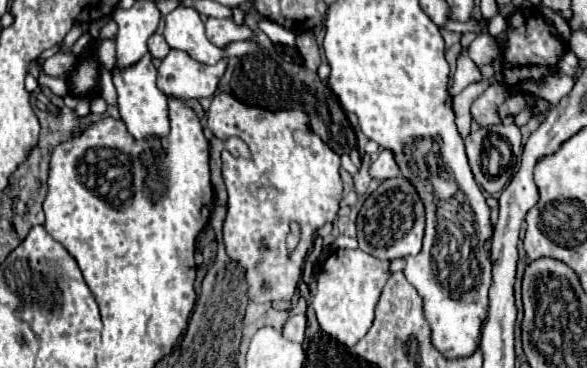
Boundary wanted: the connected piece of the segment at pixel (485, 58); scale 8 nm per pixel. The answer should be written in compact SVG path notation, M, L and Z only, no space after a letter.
M479 34L469 46L469 56L477 66L491 64L491 60L497 54L499 54L499 46L491 34Z

